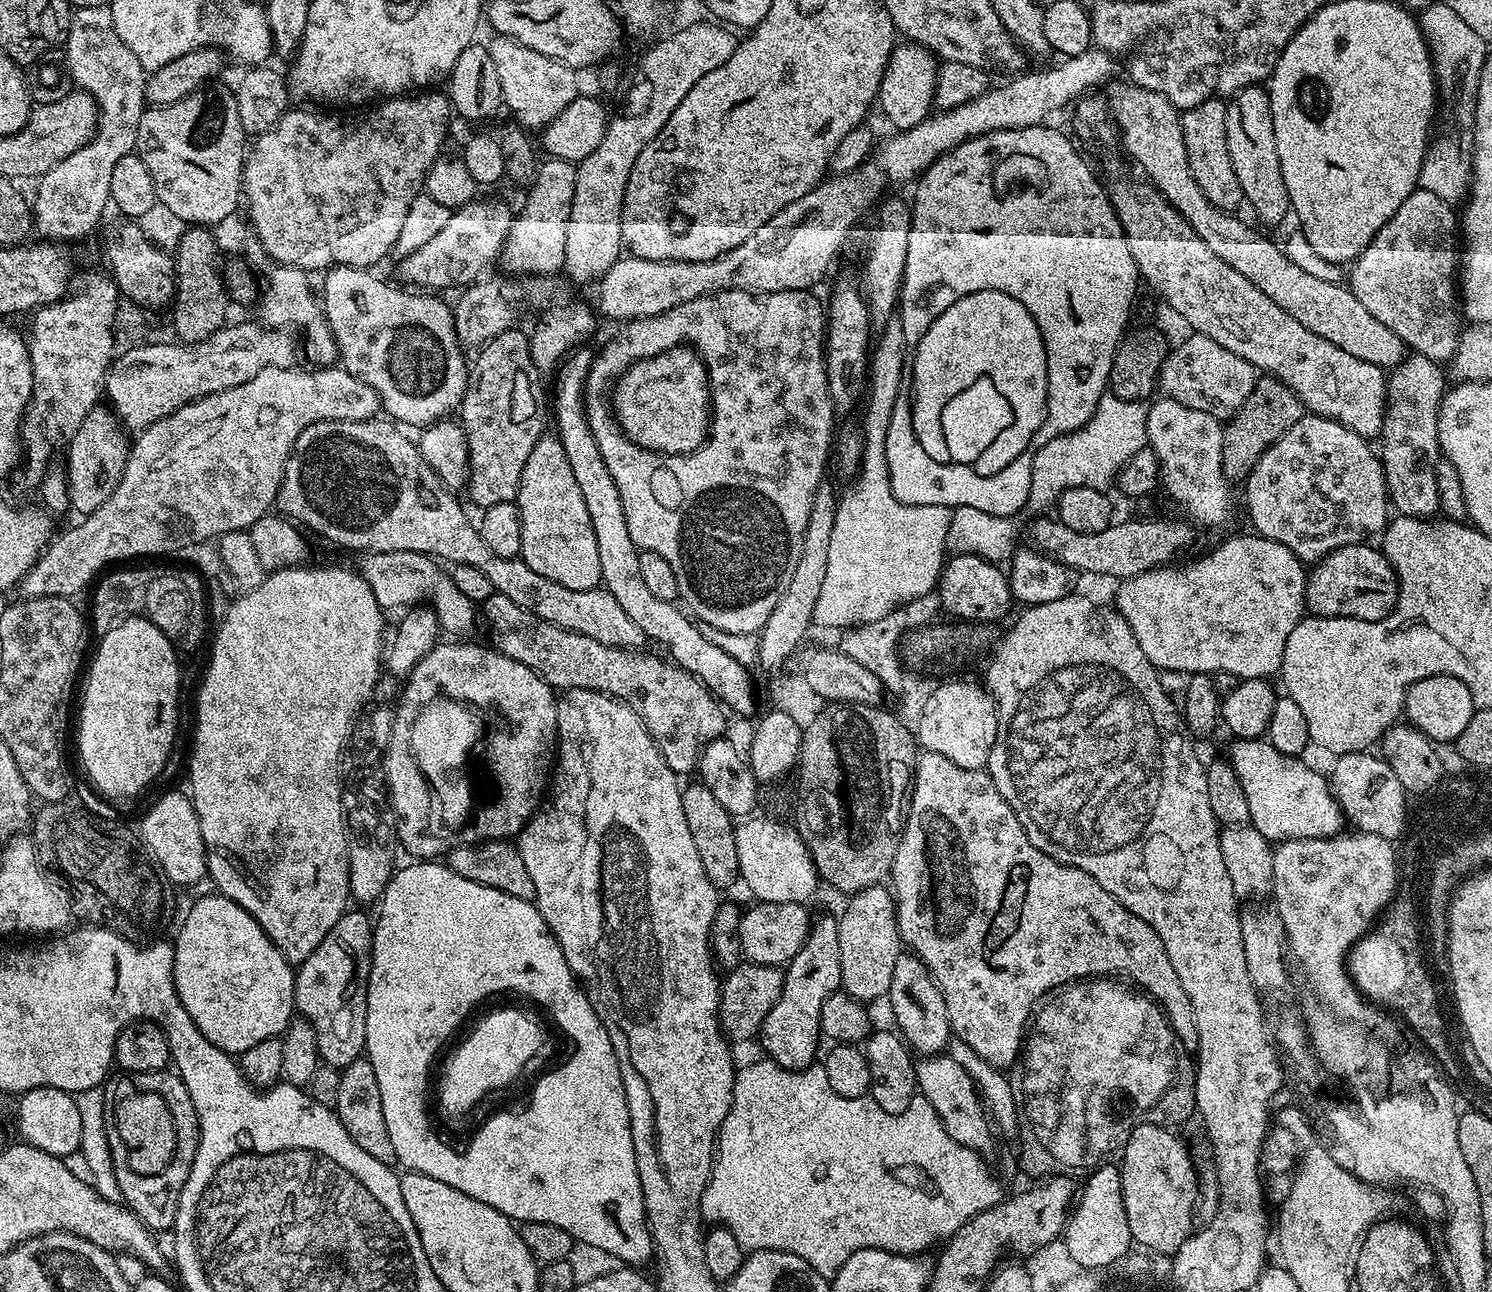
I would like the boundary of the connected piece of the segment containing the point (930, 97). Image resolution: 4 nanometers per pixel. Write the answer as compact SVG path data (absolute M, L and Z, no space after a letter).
M902 42L893 47L876 102L895 131L912 129L928 118L935 99L937 67L934 55L919 44Z

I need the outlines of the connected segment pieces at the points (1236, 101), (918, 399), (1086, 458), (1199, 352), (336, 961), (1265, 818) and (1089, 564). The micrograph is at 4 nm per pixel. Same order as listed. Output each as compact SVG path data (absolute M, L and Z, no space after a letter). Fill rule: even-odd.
M1252 84L1249 88L1244 88L1241 92L1236 93L1227 101L1228 109L1226 110L1226 150L1230 150L1230 162L1234 162L1234 174L1238 174L1238 186L1242 186L1242 194L1246 201L1247 207L1252 207L1256 211L1256 216L1264 224L1280 224L1287 216L1290 216L1292 203L1290 194L1286 190L1286 178L1282 178L1282 162L1278 162L1278 142L1274 142L1274 114L1270 114L1270 98L1268 97L1267 87L1259 84Z
M980 290L978 294L968 294L966 298L958 298L958 302L954 302L954 306L950 306L949 309L944 310L942 314L938 314L938 318L934 318L934 322L930 324L930 330L926 330L926 334L922 334L922 342L918 342L918 346L911 353L910 380L911 376L913 402L912 404L910 403L910 411L912 414L912 421L914 422L914 434L918 438L922 450L926 450L926 454L930 454L930 458L934 458L943 464L954 463L974 465L976 472L983 476L998 474L998 470L1010 466L1010 462L1014 462L1014 458L1018 458L1018 454L1029 451L1034 434L1038 430L1038 426L1042 426L1044 414L1048 411L1048 367L1046 366L1046 346L1042 342L1042 334L1038 330L1038 322L1034 322L1030 310L1026 310L1026 306L1022 306L1022 302L1018 302L1018 298L1010 298L1010 294L1002 294L998 290ZM979 380L989 380L992 384L976 384ZM995 392L1004 399L1004 404L990 405L981 416L973 418L972 424L967 424L967 422L964 421L964 407L976 408L980 404L980 396L992 396Z
M1111 390L1105 392L1094 410L1090 422L1084 428L1079 428L1070 434L1062 434L1050 442L1046 442L1046 446L1042 446L1042 450L1034 452L1028 508L1036 512L1042 511L1043 508L1051 509L1055 505L1056 499L1067 488L1074 486L1090 486L1101 490L1111 489L1122 466L1126 466L1126 462L1130 462L1130 458L1134 458L1134 454L1138 454L1138 450L1142 450L1148 443L1148 431L1146 430L1148 410L1147 403L1139 400L1123 400L1114 395Z
M1188 334L1177 348L1175 345L1169 351L1166 362L1162 362L1158 388L1167 399L1182 402L1182 406L1190 406L1190 410L1202 410L1215 420L1227 422L1244 405L1246 398L1250 398L1257 379L1257 369L1246 362L1246 358L1238 358L1238 354L1226 350L1226 346L1218 346L1214 338Z
M349 910L334 922L330 934L318 942L318 950L295 969L295 1011L317 1035L319 1059L334 1069L344 1069L365 1051L368 1017L368 979L372 969L373 921L367 911Z
M1266 738L1258 740L1238 740L1231 741L1232 749L1226 753L1226 759L1231 764L1234 774L1238 774L1238 782L1242 782L1242 790L1246 790L1246 803L1250 806L1250 824L1258 830L1258 834L1262 834L1270 842L1279 842L1281 840L1293 840L1294 838L1326 838L1327 836L1337 835L1345 827L1346 819L1344 813L1340 811L1338 801L1332 794L1332 789L1329 788L1329 781L1326 779L1325 773L1315 772L1310 765L1307 764L1307 759L1299 756L1291 756L1290 754L1282 754L1282 750L1274 750L1274 746Z
M1124 520L1098 534L1078 534L1078 530L1070 530L1070 526L1053 522L1037 526L1035 543L1077 573L1093 572L1096 576L1113 576L1116 582L1123 582L1131 576L1149 572L1151 568L1171 565L1175 556L1182 555L1195 542L1197 532L1191 523L1183 523L1176 520Z

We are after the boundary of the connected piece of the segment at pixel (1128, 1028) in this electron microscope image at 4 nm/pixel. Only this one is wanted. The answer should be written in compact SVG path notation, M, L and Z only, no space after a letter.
M1088 978L1083 982L1073 982L1063 990L1057 991L1043 1005L1045 1008L1035 1013L1026 1036L1026 1043L1022 1048L1022 1058L1028 1064L1028 1116L1032 1116L1036 1132L1039 1132L1041 1139L1060 1160L1068 1161L1070 1164L1091 1163L1094 1170L1123 1153L1130 1134L1135 1130L1132 1127L1132 1120L1136 1120L1136 1116L1140 1116L1140 1112L1144 1112L1144 1108L1148 1108L1148 1104L1152 1104L1152 1100L1156 1100L1160 1092L1164 1092L1164 1084L1172 1080L1172 1063L1178 1059L1178 1041L1160 1005L1143 991L1119 982L1124 983L1116 978Z

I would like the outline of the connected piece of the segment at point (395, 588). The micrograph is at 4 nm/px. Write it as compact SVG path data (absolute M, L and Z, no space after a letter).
M365 551L364 556L358 563L358 571L363 580L370 586L370 590L374 590L374 598L380 603L381 609L400 608L399 610L407 610L413 606L424 606L430 602L430 607L436 613L441 629L445 633L453 632L453 637L460 638L463 632L468 632L476 624L476 616L478 620L477 605L472 603L470 598L466 598L466 594L462 594L458 590L458 586L454 586L451 575L447 571L443 572L441 565L437 563L433 557L424 556L420 552L370 552Z

